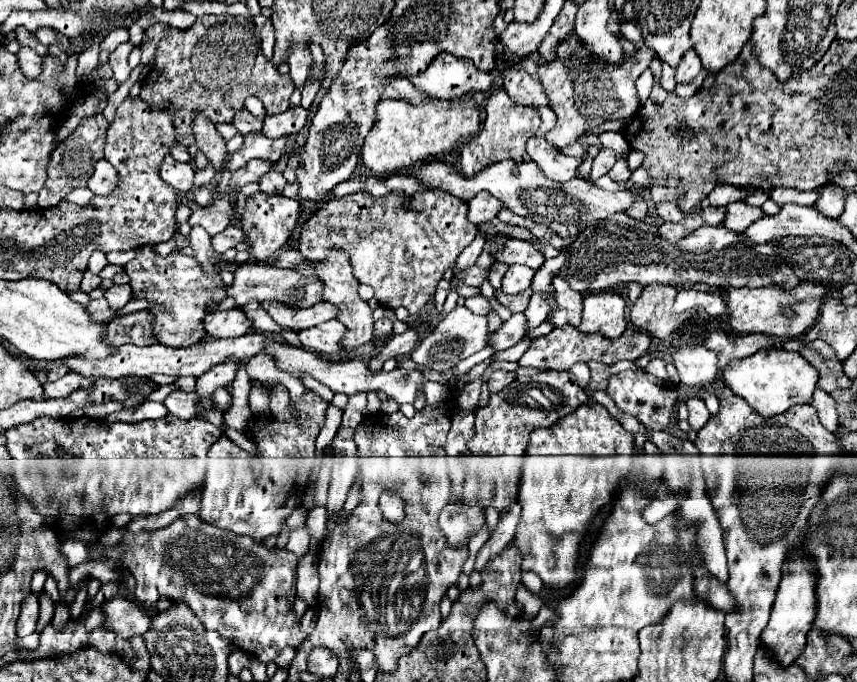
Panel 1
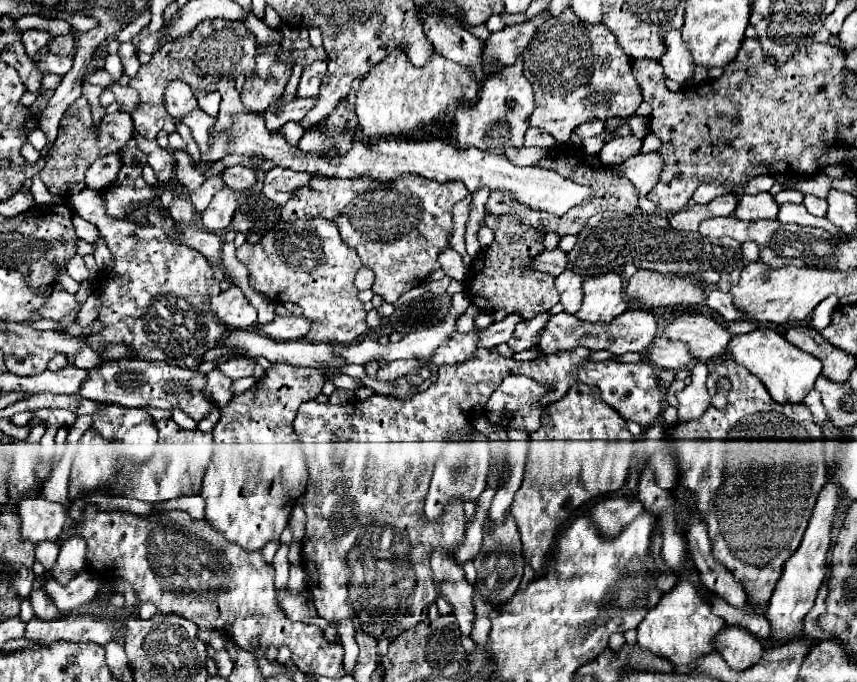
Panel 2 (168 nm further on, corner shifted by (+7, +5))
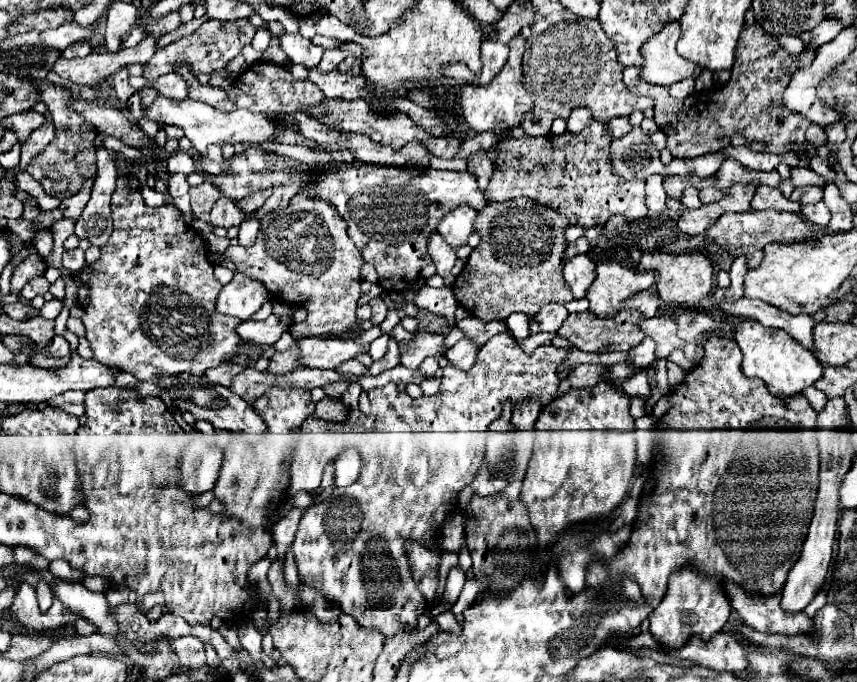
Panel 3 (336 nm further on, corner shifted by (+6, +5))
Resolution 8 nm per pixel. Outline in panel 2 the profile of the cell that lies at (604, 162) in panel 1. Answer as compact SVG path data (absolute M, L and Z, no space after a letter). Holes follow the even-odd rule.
M616 134L608 144L602 146L602 150L598 152L598 160L602 164L620 164L626 158L638 154L640 146L642 146L642 140L636 138L634 134L628 134L628 136Z

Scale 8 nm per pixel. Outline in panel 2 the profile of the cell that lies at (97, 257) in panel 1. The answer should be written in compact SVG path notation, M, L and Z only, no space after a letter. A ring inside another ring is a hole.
M74 214L74 228L76 228L76 236L90 242L90 244L96 244L98 242L98 228L94 224L90 224L88 220L80 218L78 214Z

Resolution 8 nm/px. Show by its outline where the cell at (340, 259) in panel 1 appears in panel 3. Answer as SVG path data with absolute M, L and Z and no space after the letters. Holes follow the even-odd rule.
M299 192L287 208L277 210L267 214L261 220L261 232L255 240L253 246L243 248L243 246L229 246L225 250L225 258L235 264L235 268L253 280L259 280L267 286L267 290L277 296L279 300L287 300L293 304L299 304L307 308L307 318L291 326L289 332L295 340L303 336L341 336L345 330L357 326L357 300L359 300L359 284L361 284L361 266L363 266L363 256L355 242L347 236L347 222L339 216L339 212L327 202L321 200L313 192Z

